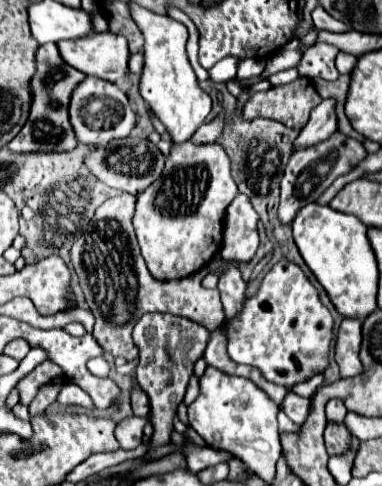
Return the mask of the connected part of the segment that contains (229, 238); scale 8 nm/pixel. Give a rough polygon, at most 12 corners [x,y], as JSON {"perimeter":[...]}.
{"perimeter":[[244,195],[226,209],[220,255],[250,261],[258,249],[258,215]]}

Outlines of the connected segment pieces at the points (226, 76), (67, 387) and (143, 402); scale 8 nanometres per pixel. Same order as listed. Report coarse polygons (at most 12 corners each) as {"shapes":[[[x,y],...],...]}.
{"shapes":[[[224,57],[208,73],[214,83],[236,77],[238,59]],[[66,381],[58,393],[60,405],[94,409],[86,391]],[[136,385],[130,393],[132,411],[138,417],[150,413],[146,393]]]}

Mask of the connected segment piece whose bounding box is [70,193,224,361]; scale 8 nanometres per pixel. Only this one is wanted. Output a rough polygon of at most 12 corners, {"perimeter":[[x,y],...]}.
{"perimeter":[[110,197],[70,251],[92,335],[114,357],[146,313],[210,331],[224,321],[206,267],[158,281],[132,227],[136,197]]}

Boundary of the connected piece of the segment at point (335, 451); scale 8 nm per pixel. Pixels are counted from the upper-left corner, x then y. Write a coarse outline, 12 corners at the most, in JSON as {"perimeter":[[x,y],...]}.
{"perimeter":[[326,425],[324,443],[328,455],[344,455],[350,433],[340,425]]}

